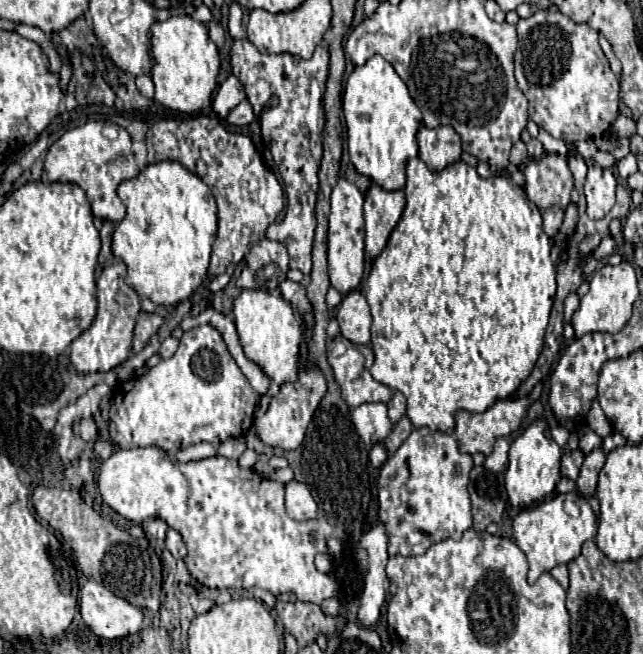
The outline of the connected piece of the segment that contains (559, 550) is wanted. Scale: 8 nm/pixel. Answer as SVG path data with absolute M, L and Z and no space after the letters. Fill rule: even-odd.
M576 493L554 495L534 507L520 511L518 517L514 519L514 539L516 539L516 545L528 557L528 565L530 565L528 583L534 585L542 573L548 573L556 565L570 563L572 559L576 559L582 551L582 543L588 539L594 539L596 529L598 529L598 525L596 525L596 517L590 509L590 503L582 497L578 497ZM572 503L574 503L576 511L568 509L568 505L572 505Z

